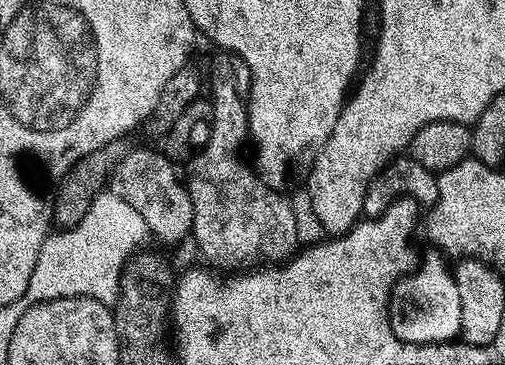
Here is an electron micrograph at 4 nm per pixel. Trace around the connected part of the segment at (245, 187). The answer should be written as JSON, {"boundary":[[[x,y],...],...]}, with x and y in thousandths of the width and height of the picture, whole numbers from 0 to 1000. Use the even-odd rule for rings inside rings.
{"boundary":[[[436,145],[420,173],[420,252],[416,268],[424,299],[424,332],[416,353],[416,386],[396,411],[394,425],[378,438],[368,468],[368,510],[380,545],[380,638],[388,677],[404,696],[402,718],[428,737],[499,737],[509,729],[507,710],[523,710],[525,723],[552,726],[588,696],[590,627],[582,616],[578,559],[560,545],[549,515],[529,510],[501,449],[481,436],[483,392],[493,389],[491,277],[485,241],[475,238],[477,186],[465,184],[461,153]]]}

